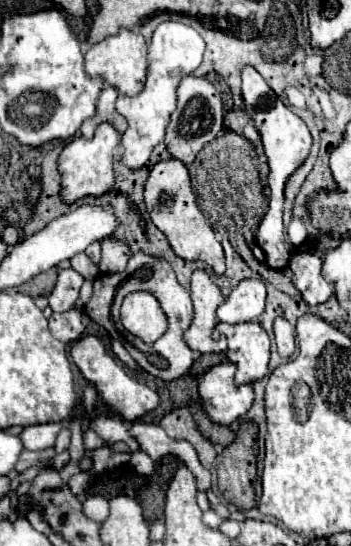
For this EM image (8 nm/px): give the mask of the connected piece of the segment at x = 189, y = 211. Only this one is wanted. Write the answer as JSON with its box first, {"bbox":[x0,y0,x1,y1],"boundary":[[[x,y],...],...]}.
{"bbox":[144,159,224,275],"boundary":[[[168,159],[168,161],[160,161],[152,167],[150,177],[146,181],[146,189],[144,189],[144,203],[148,207],[148,213],[154,221],[154,225],[168,237],[174,253],[186,261],[204,261],[208,263],[216,275],[224,273],[224,251],[220,241],[216,239],[210,223],[206,221],[206,217],[202,215],[198,203],[196,203],[196,195],[190,183],[190,175],[188,169],[182,161],[178,159]]]}

